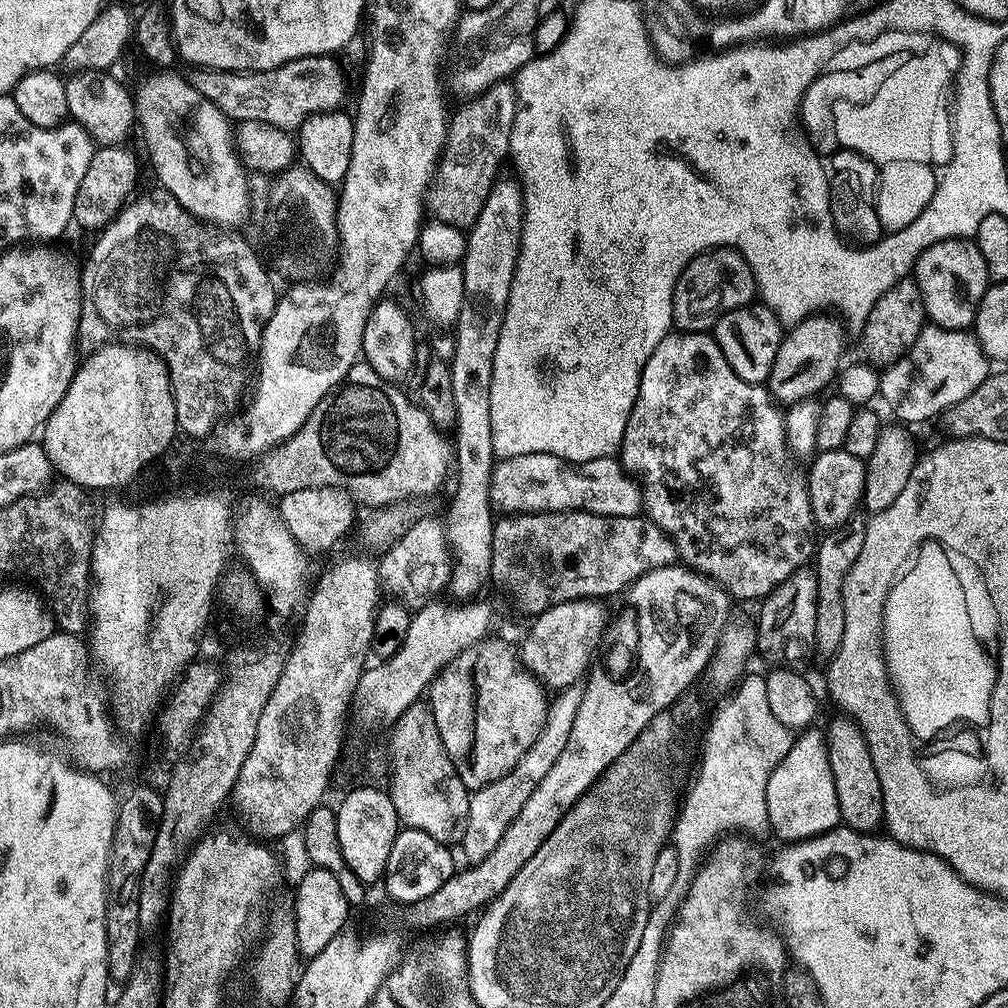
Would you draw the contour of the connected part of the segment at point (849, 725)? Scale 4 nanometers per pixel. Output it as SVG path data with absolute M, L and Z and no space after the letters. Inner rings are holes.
M840 716L826 730L828 757L834 774L834 790L838 790L840 819L856 832L876 834L884 824L884 799L882 786L878 782L878 770L870 758L870 750L864 741L860 728L851 719Z

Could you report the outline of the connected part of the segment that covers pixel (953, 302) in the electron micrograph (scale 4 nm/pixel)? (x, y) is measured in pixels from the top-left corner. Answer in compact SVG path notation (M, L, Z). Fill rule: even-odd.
M972 238L939 240L922 250L916 260L914 279L924 303L925 317L940 328L957 330L973 327L976 311L990 283L982 250L978 250Z

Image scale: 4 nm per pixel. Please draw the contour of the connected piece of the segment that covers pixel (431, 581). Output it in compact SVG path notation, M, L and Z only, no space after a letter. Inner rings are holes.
M420 520L412 526L410 524L400 539L378 560L379 587L392 595L389 597L395 598L412 610L429 603L433 599L432 592L438 591L439 588L443 589L447 585L449 575L450 553L446 545L446 528L443 523L438 524L434 520Z

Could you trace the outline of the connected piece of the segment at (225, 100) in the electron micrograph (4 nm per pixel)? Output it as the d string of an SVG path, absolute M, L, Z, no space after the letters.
M331 55L307 56L265 72L220 72L216 68L192 66L188 68L189 72L186 72L186 79L205 100L214 102L214 106L218 106L220 113L227 116L229 121L257 120L275 128L296 130L305 117L315 112L334 112L343 105L340 103L344 100L344 76L332 60L335 59Z

